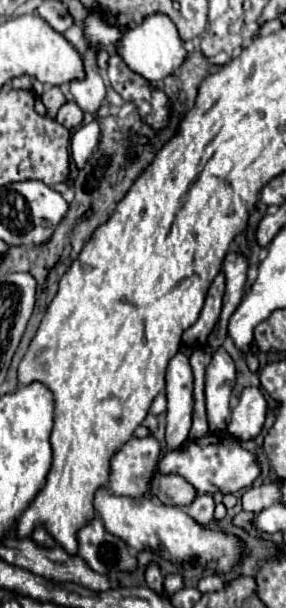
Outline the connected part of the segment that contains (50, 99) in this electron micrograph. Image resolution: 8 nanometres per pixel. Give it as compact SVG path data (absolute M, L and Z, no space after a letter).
M47 87L41 95L41 101L45 103L49 115L47 117L55 117L57 111L67 103L67 97L63 95L63 91L59 87Z

